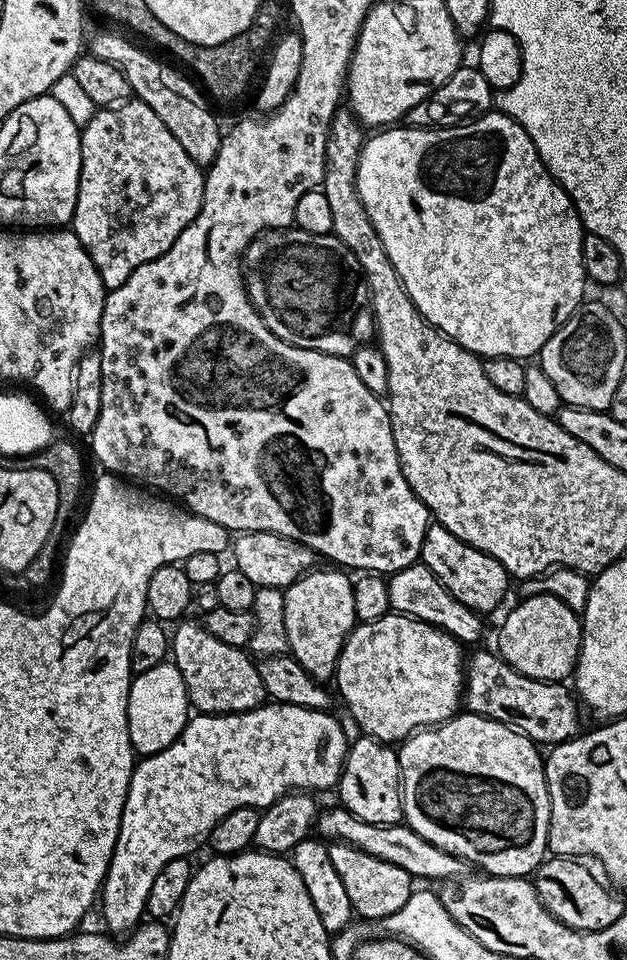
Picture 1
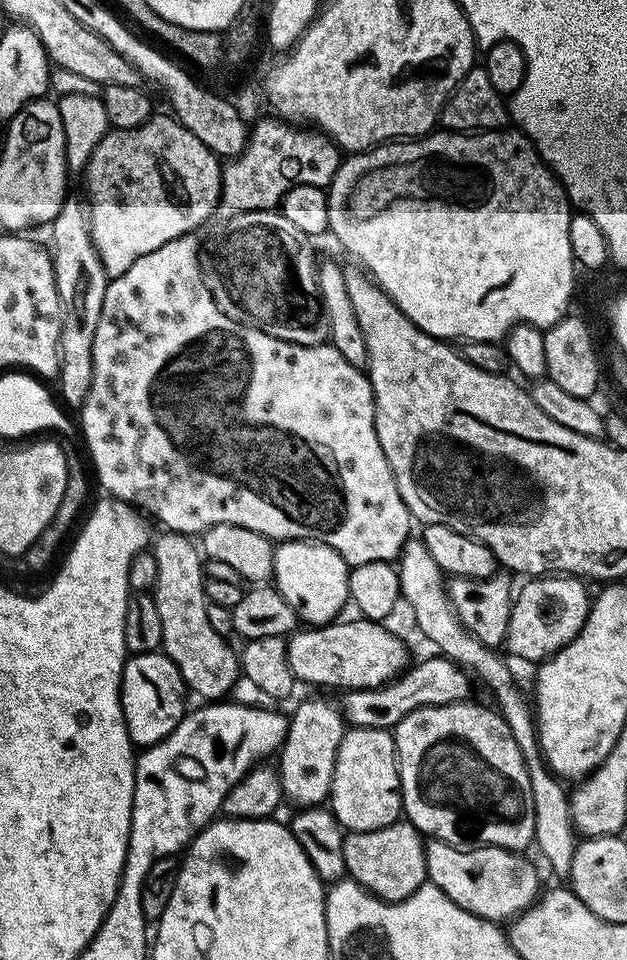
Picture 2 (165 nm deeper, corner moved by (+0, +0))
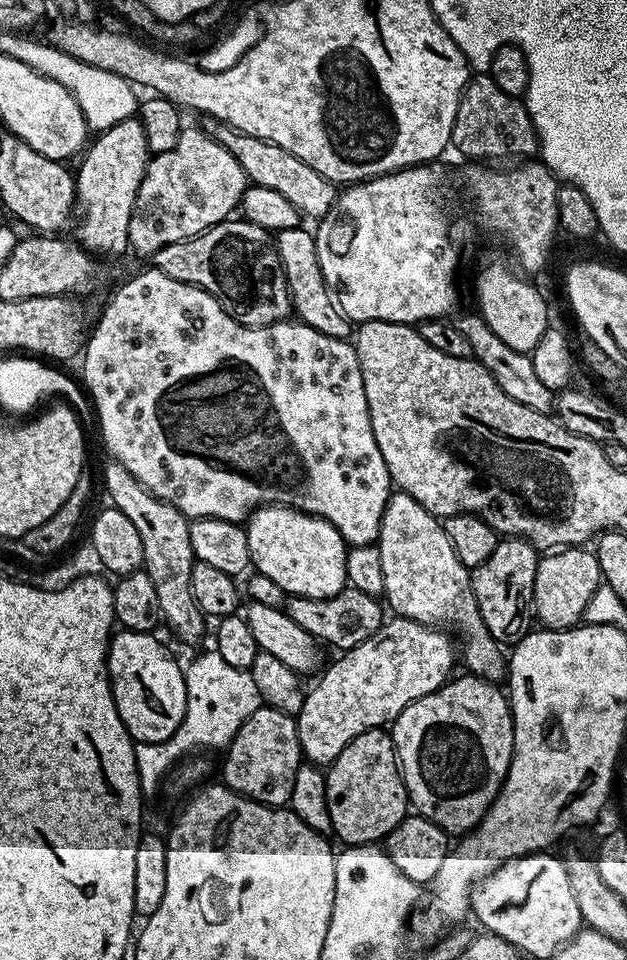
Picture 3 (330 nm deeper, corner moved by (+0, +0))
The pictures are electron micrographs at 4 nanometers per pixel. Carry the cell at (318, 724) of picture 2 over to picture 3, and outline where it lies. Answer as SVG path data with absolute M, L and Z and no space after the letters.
M388 618L379 630L366 638L366 642L347 649L341 655L344 656L341 660L334 661L328 669L325 667L319 673L320 681L312 689L307 689L300 712L295 715L303 759L317 766L331 766L345 746L358 738L358 734L395 721L396 716L406 710L406 706L426 694L437 692L453 675L454 644L447 638L449 639L443 631L433 630L427 624L403 618Z

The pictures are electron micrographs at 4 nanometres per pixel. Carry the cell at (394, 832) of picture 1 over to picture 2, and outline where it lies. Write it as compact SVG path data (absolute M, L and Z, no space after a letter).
M429 839L424 845L426 854L426 870L428 880L438 886L454 903L462 906L462 910L473 912L483 920L508 922L525 912L531 904L536 903L541 895L540 876L536 868L527 860L527 855L511 852L508 848L490 848L487 846L457 846L441 840Z

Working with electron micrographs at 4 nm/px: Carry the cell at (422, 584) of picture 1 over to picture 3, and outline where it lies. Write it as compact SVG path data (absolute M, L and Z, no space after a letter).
M504 538L499 541L485 564L471 569L472 589L484 624L490 634L501 642L515 642L523 638L534 620L532 595L534 574L538 570L538 549L529 540Z

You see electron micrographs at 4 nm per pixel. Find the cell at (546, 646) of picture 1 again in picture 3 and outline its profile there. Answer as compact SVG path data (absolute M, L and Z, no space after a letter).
M564 546L559 550L549 551L538 559L538 570L534 574L534 594L532 606L537 621L541 620L543 627L548 630L575 628L584 620L584 611L590 598L602 587L602 577L598 558L595 551L584 546Z

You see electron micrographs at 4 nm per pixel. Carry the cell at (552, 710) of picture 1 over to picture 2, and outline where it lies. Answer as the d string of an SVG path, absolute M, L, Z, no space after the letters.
M433 654L421 664L413 663L399 678L387 683L383 688L354 688L343 693L338 707L347 723L353 728L395 729L406 714L419 708L462 704L469 699L474 680L465 672L461 664L449 660L447 656Z

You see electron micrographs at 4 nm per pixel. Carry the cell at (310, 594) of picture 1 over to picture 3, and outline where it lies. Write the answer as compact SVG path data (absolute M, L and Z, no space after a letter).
M261 506L249 515L246 531L252 555L251 567L278 582L288 596L330 598L348 584L348 548L340 532L330 522L308 516L297 508Z

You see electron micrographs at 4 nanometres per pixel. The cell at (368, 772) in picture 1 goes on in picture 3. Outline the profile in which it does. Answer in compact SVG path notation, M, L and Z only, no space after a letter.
M383 727L358 734L338 754L326 772L326 802L332 832L344 846L383 841L409 815L410 801L396 759L396 746Z

